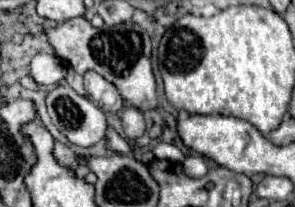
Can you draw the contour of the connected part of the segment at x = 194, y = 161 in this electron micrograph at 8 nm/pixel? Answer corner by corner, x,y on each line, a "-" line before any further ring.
187,156
183,160
183,170
185,170
185,174
189,174
193,178
201,178
201,176
207,174
209,168
207,168
207,162
201,156

